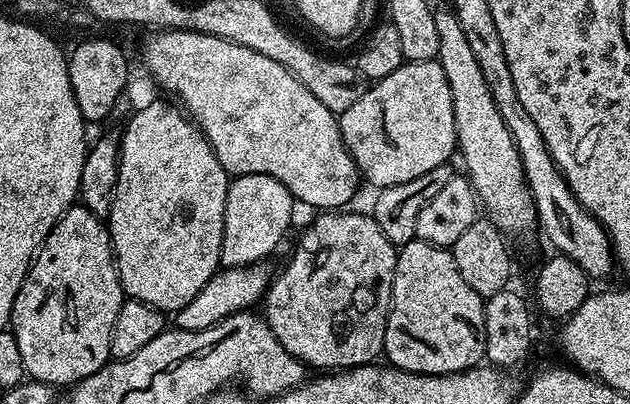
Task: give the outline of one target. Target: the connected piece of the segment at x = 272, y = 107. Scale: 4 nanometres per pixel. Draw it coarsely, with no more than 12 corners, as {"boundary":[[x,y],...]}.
{"boundary":[[197,31],[150,76],[230,176],[321,212],[357,190],[338,115],[283,64]]}

